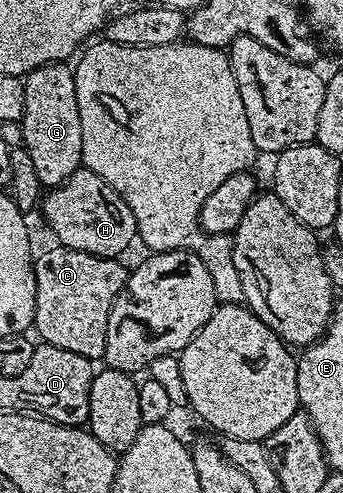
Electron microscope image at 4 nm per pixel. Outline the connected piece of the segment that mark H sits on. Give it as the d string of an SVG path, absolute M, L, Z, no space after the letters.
M85 167L76 170L64 184L51 188L43 196L40 211L56 232L57 242L67 249L116 259L137 240L136 219L128 203L121 200L119 193L95 172Z

